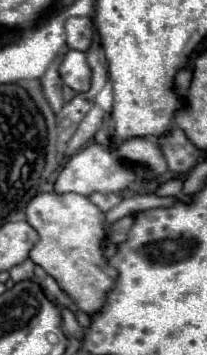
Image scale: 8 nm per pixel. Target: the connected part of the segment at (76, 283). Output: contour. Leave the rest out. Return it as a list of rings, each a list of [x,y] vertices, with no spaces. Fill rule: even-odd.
[[[38,194],[26,206],[26,222],[38,232],[40,240],[30,250],[30,260],[42,266],[58,286],[76,302],[76,306],[88,314],[98,312],[104,304],[106,292],[112,290],[118,272],[106,264],[102,254],[102,242],[106,230],[102,224],[102,212],[88,196],[82,194]]]

